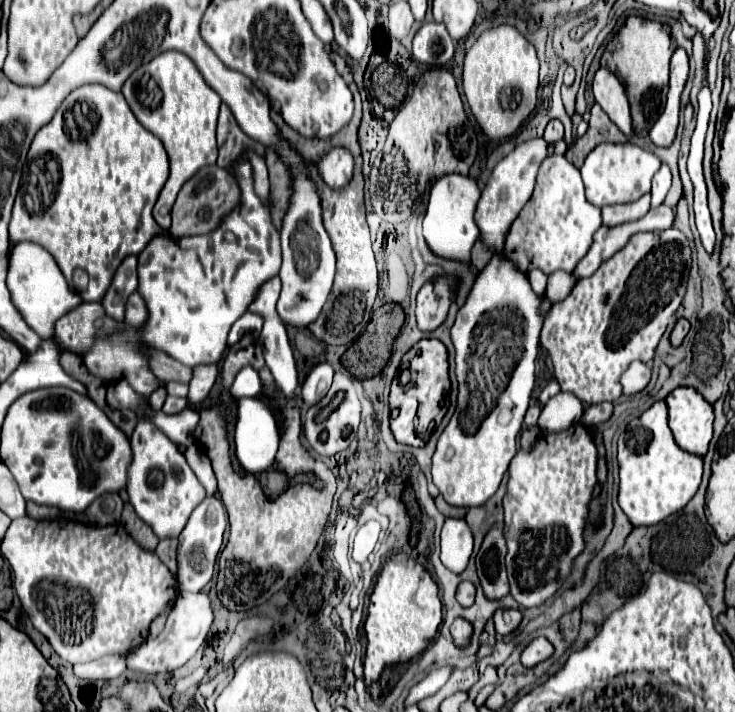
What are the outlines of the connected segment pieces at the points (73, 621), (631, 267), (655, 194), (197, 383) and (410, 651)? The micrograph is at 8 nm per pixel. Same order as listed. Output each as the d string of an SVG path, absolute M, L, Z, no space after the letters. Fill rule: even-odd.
M14 519L2 539L2 555L14 571L14 589L32 625L48 639L60 659L88 663L106 655L128 655L148 637L150 623L178 597L176 575L154 551L142 549L120 525L84 525L72 519Z
M676 229L638 233L628 241L624 249L620 249L614 257L604 261L594 275L578 279L576 287L564 301L552 305L544 319L540 343L552 357L554 375L562 391L574 393L580 401L588 405L604 401L612 403L622 395L622 373L628 369L632 361L648 363L654 357L654 349L662 333L666 331L670 317L676 313L684 297L688 277L686 261L690 261L690 247L684 233Z
M662 163L662 167L658 169L658 173L652 179L652 207L658 207L664 201L668 189L670 189L670 183L672 183L670 167L666 163Z
M216 365L194 367L194 377L190 381L190 393L188 393L190 405L198 405L208 397L210 389L212 389L212 385L216 381L216 373L218 373Z
M394 553L384 563L374 591L370 595L370 607L366 617L366 655L364 655L364 681L374 683L386 665L406 663L422 653L434 639L438 625L442 623L442 603L438 587L430 573L406 553Z

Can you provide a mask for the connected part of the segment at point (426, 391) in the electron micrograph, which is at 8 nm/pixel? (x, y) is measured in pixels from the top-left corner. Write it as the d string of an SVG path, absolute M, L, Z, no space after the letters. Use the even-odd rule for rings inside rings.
M422 339L418 341L402 359L400 371L392 381L390 391L390 427L398 443L404 445L418 445L420 439L426 439L432 429L432 421L438 413L438 419L444 417L442 401L444 395L450 391L450 377L448 377L448 351L442 341L438 339ZM414 431L420 431L420 439Z

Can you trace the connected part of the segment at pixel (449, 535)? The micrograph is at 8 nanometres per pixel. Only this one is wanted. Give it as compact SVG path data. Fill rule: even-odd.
M446 519L440 535L440 545L442 563L454 573L462 573L474 547L474 537L468 523L464 519Z

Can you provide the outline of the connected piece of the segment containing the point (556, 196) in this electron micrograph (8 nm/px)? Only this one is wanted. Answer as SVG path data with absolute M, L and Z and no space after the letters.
M550 155L540 165L536 189L520 217L514 221L502 255L522 273L528 273L530 269L542 269L546 275L558 269L572 273L578 261L582 261L582 257L588 253L592 237L600 225L600 207L586 199L580 171L568 163L566 157Z

